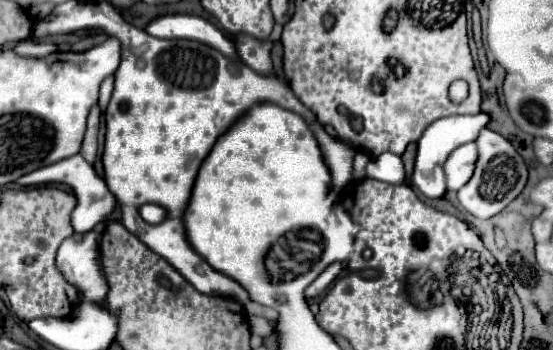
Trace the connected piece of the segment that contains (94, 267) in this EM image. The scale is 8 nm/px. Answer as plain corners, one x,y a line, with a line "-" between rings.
94,230
84,235
84,241
76,243
68,237
56,257
56,265
64,279
80,291
84,301
104,301
108,293
108,283
100,267
99,243
101,234

